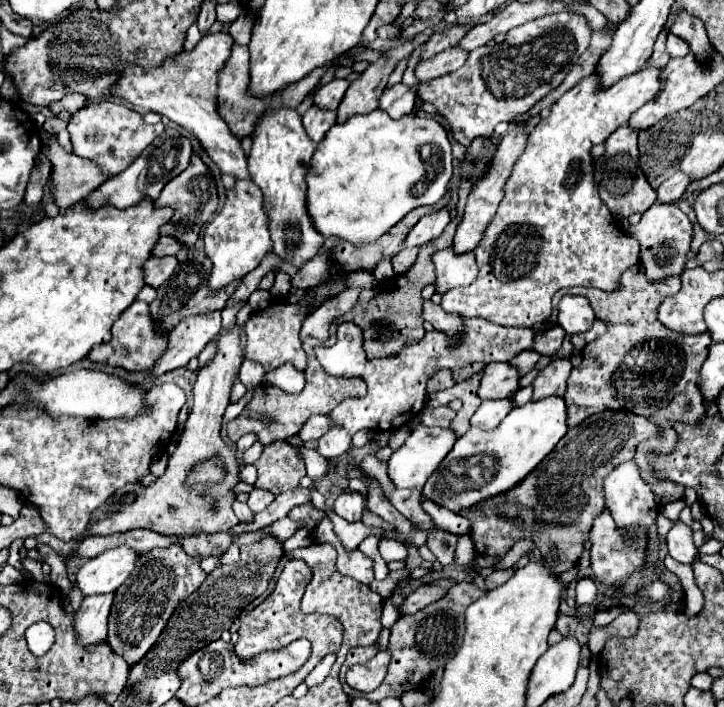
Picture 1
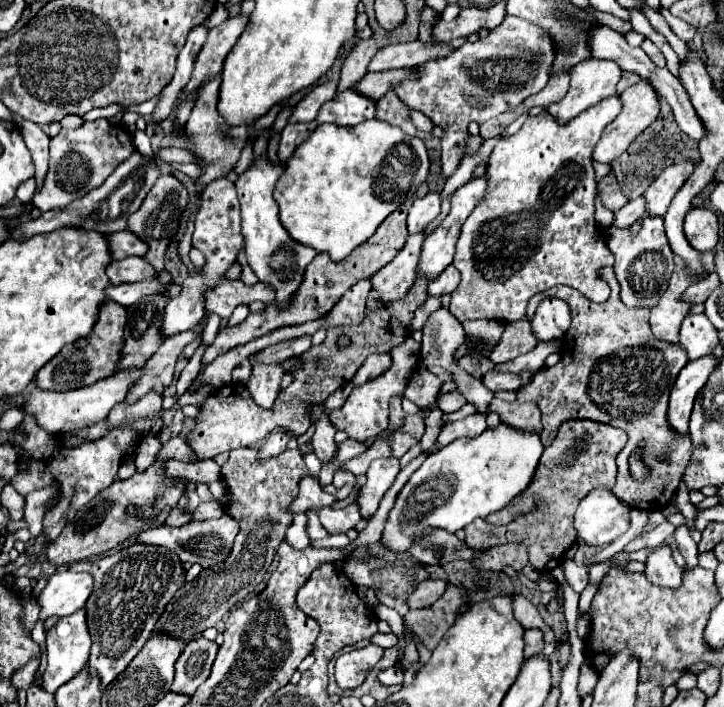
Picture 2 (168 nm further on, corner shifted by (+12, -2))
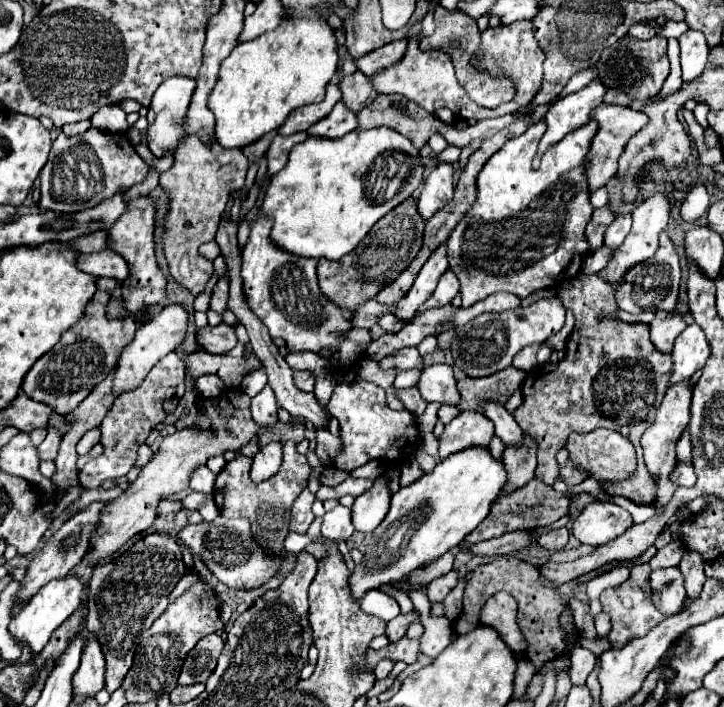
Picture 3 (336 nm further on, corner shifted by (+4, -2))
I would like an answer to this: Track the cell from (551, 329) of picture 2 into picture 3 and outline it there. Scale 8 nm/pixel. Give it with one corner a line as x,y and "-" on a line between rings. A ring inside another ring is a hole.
558,296
538,300
526,308
518,306
514,310
484,312
474,320
454,328
454,338
450,344
454,364
470,378
482,378
500,372
512,364
516,352
530,344
542,344
554,336
564,326
564,312
564,304

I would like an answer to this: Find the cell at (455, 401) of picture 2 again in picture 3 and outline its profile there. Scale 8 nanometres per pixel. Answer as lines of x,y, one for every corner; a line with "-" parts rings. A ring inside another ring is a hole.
448,364
424,366
416,388
420,390
420,396
422,396
426,402
456,404
456,400
458,400
456,380
454,380
452,368
450,368

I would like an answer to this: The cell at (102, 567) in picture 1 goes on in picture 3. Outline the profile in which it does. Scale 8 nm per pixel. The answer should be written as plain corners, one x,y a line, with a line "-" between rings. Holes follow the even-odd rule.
66,576
60,580
52,580
48,582
44,588
40,588
40,592
22,608
22,612
18,612
10,624
8,624
8,632
10,636
16,640
16,644
22,648
24,644
30,648
32,654
38,654
50,640
52,632
80,606
82,600
82,590
84,584
80,584
80,580
76,580
74,576

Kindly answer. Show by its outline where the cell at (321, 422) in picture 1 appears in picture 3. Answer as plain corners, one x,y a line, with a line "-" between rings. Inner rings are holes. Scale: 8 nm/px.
270,442
260,448
260,452
252,458
252,468
250,468
250,478
252,482
264,482
270,476
276,474
276,468
280,468
282,452
280,452
280,442

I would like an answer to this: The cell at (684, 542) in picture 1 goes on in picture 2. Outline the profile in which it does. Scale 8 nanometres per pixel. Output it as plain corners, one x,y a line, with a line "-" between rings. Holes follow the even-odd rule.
660,544
658,548
654,548
648,554
646,572
644,574
648,576
648,580
652,580
652,584
676,588
676,586
680,586
682,572
684,570
674,562
672,548
668,544

